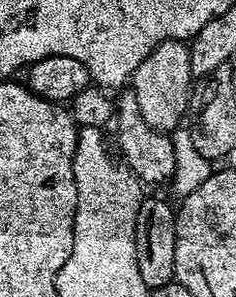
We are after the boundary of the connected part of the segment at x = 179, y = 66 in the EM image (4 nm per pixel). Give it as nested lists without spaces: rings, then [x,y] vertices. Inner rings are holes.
[[[165,40],[160,42],[140,62],[140,66],[132,77],[132,90],[136,94],[136,102],[140,102],[140,114],[158,132],[170,134],[183,123],[182,115],[190,104],[190,83],[195,83],[190,61],[190,49],[181,40]]]

